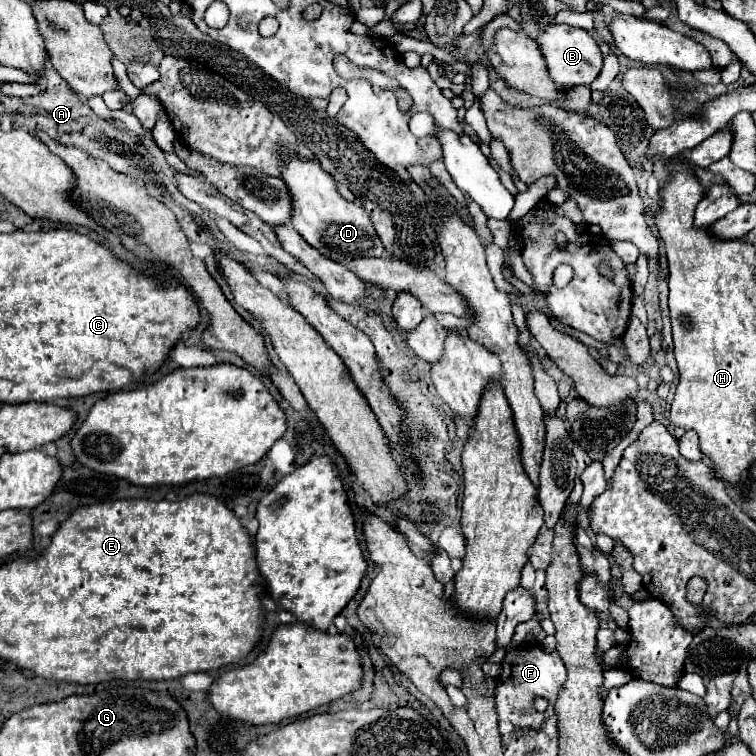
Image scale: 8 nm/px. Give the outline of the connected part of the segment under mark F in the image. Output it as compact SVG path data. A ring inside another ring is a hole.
M530 647L530 649L514 649L510 651L502 661L502 673L498 677L496 685L496 711L502 721L510 721L514 727L524 729L540 729L540 725L554 715L554 703L560 685L566 679L566 667L560 657L548 655L542 651L542 647ZM546 697L548 709L544 713L538 713L534 709L534 699Z

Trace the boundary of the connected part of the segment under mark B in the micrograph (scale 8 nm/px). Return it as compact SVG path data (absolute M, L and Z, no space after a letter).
M548 25L542 29L542 35L538 37L540 51L546 59L548 71L552 79L562 87L578 87L578 85L590 85L600 69L602 69L602 53L592 35L580 27L570 25Z

